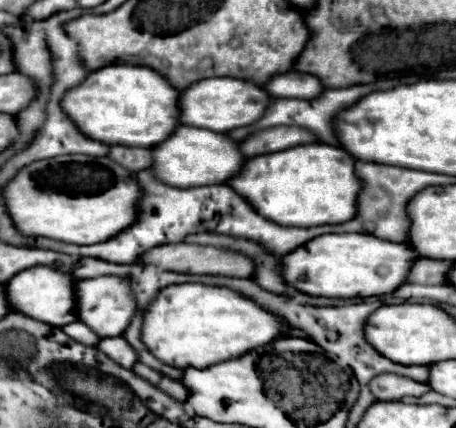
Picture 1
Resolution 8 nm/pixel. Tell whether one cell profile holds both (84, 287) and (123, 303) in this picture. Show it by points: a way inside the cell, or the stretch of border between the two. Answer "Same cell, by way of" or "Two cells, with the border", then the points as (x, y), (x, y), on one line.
Same cell, by way of (117, 292)

